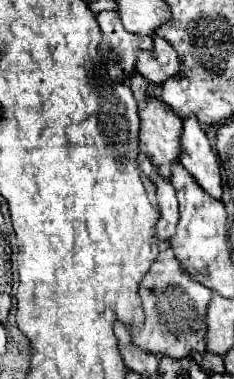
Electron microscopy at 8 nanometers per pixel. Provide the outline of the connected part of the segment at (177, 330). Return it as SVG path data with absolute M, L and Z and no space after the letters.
M166 248L158 254L154 260L150 272L142 280L140 298L144 304L144 326L142 328L130 328L132 344L138 348L152 352L154 356L170 356L170 358L184 358L192 356L192 352L204 352L204 316L206 306L210 300L210 290L192 280L184 266L176 260L172 248Z

